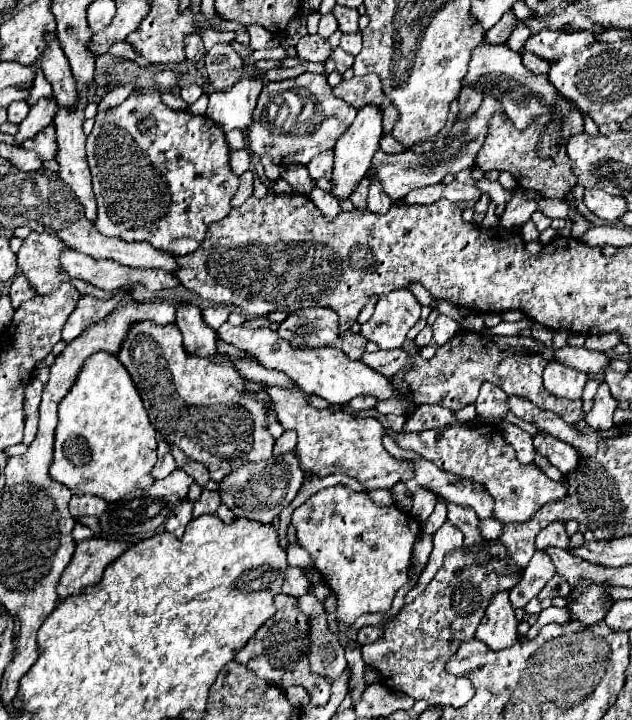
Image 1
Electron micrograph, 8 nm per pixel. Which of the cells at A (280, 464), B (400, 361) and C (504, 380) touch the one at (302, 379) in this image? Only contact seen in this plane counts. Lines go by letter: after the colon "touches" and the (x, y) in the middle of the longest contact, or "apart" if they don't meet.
A: apart
B: touches (374, 370)
C: touches (414, 398)

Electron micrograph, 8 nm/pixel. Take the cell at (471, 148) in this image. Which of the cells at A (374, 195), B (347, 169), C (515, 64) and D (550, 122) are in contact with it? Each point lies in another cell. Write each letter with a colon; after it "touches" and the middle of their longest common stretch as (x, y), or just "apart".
A: touches (380, 184)
B: touches (372, 157)
C: touches (496, 98)
D: touches (486, 135)

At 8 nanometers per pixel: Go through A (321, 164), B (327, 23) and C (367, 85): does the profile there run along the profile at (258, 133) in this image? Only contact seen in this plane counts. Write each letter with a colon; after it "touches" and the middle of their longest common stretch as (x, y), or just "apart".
A: touches (319, 153)
B: apart
C: touches (343, 99)

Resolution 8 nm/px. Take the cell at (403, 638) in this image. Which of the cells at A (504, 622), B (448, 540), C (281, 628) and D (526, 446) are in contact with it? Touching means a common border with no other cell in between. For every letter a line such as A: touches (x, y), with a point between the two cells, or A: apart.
A: touches (486, 608)
B: touches (436, 571)
C: apart
D: apart

